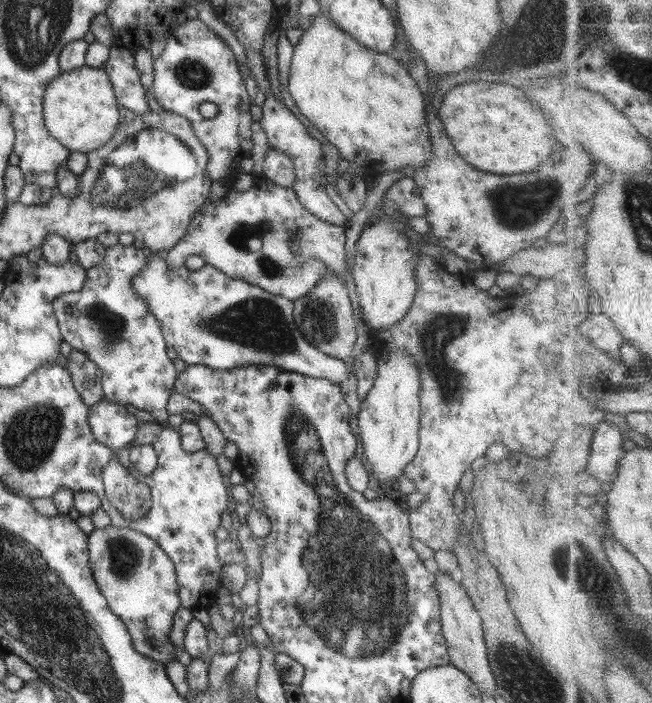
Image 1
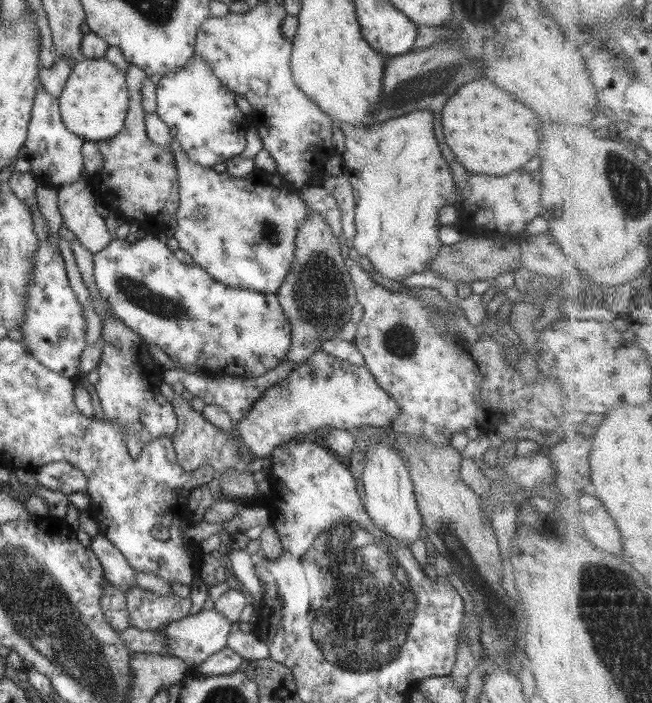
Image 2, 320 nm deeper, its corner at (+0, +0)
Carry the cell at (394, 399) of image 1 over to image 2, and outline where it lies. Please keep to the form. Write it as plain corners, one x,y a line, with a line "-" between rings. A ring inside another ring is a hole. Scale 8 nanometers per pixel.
377,440
366,450
361,480
365,492
365,512
379,530
407,545
422,536
422,520
411,479
404,462
392,446

